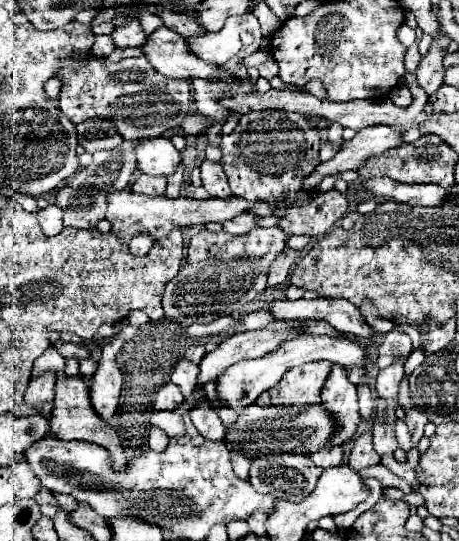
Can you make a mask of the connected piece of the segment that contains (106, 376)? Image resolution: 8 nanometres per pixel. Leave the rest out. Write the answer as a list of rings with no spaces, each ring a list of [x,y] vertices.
[[[126,325],[116,337],[112,337],[104,349],[102,357],[98,361],[98,369],[90,379],[90,401],[96,413],[104,419],[110,421],[114,413],[118,411],[120,405],[120,391],[122,391],[122,373],[116,367],[116,355],[122,349],[122,345],[132,337],[134,327]]]

